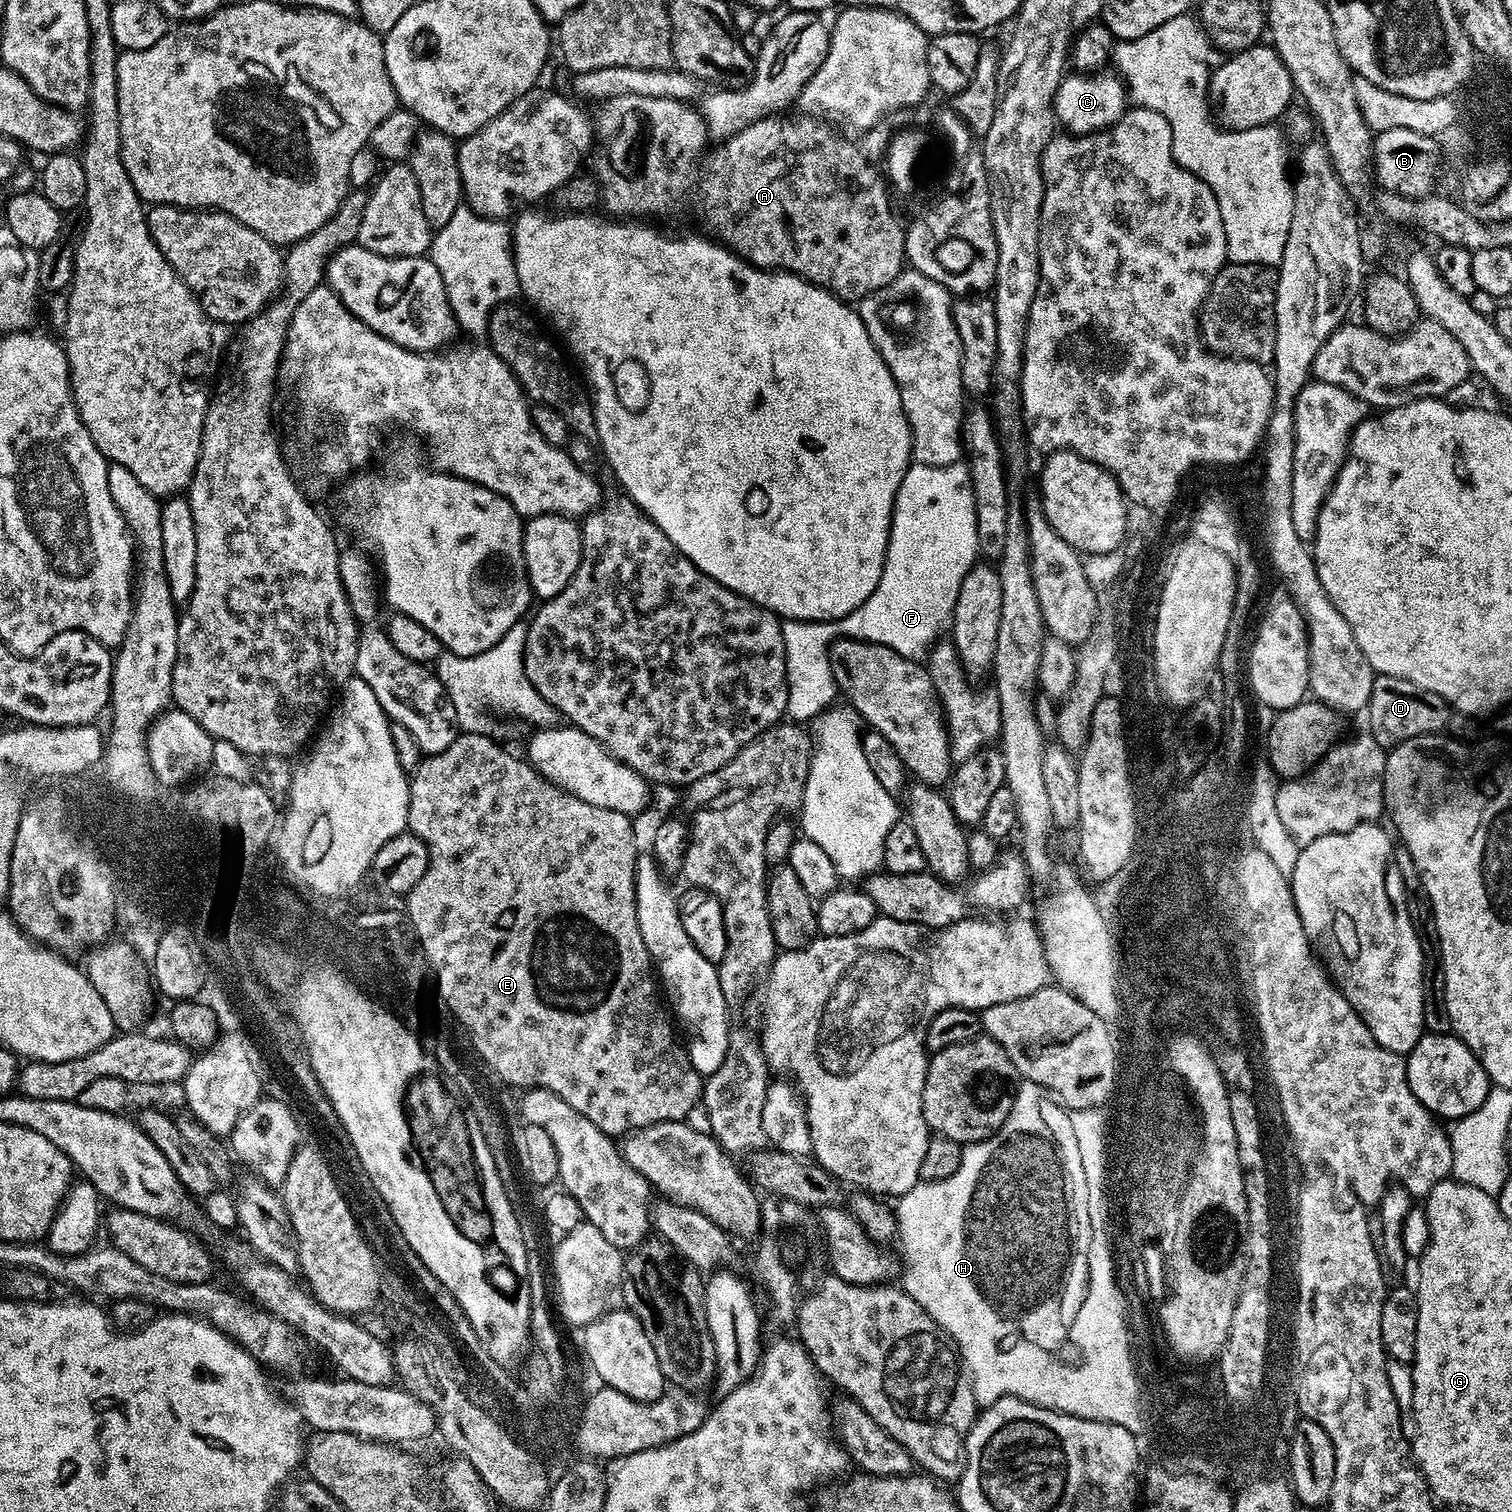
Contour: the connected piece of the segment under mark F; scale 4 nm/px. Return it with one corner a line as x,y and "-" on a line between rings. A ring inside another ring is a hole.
961,462
951,464
950,466
926,466
925,464
913,463
906,475
900,477
900,485
894,494
895,502
892,507
892,526
890,528
890,538
886,541
884,549
884,569
882,570
882,578
876,581
876,589
874,594
870,594
866,598
866,602
862,602
858,606
858,610
854,610
850,614
846,614
837,620
784,620
781,623
782,638
784,639
784,649
786,650
786,678
788,679
788,697
786,698
786,716
792,722
808,722
815,721
821,712
828,711
833,707
834,701
837,699
838,689
836,687
836,679
830,670
830,658
828,657
828,647
838,639
845,640
865,640
871,644
881,644
890,650
894,650
903,656
911,656
920,658
931,649
936,643
940,632
945,631
946,625
952,619
952,611
954,610
954,602
958,602
958,586
962,586
962,578
966,578
966,574
970,571
973,564
978,560
978,547
976,544
976,515
974,514
974,490
972,489
972,479
968,473
967,463

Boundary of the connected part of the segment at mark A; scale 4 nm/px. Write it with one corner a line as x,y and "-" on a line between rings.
622,94
618,97
610,97
599,105
600,108
594,112
594,136
600,148
600,161
594,169
595,175
600,182
600,200
602,207
609,217
612,218
652,218
648,216
680,216
689,208
706,227
712,228
711,235
718,238
724,247
732,249
736,255
748,261
755,268
765,270
783,270
800,276
819,288
825,288
839,300
845,302
859,302
872,292
882,290
900,273
905,271
906,257
904,255
905,229
900,228
896,216
892,213
892,204
888,201
889,185
885,177
872,165
872,160
856,144
835,136
833,125
823,119
807,114
795,114
786,116
773,114
763,118
757,118
753,124
748,124
746,130
733,132
727,137
728,140
716,152
712,160
712,172
708,172
708,164
704,161
704,151
708,148
710,133
705,117
691,103
666,97
643,97
642,94

